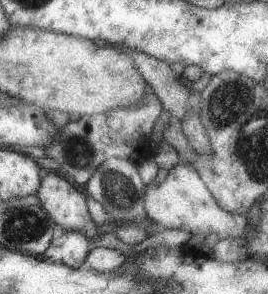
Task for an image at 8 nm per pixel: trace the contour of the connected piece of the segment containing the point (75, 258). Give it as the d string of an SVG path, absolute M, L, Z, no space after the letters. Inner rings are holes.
M64 232L50 240L46 252L42 258L54 262L54 264L66 264L74 270L82 268L86 254L88 254L88 236L82 232Z

